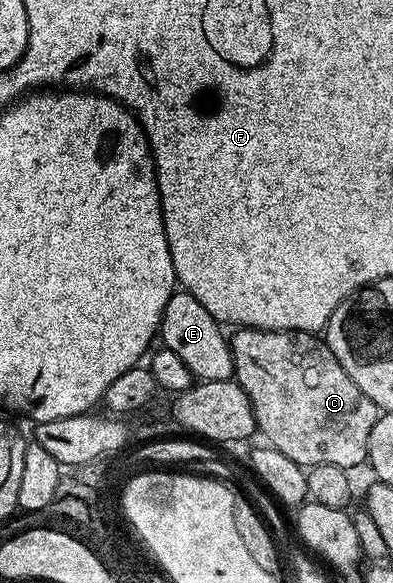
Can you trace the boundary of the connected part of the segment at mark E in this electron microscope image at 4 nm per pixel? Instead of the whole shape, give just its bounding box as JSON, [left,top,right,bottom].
[160,291,234,382]

